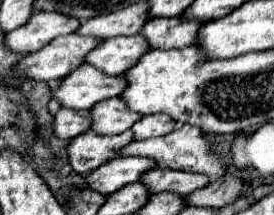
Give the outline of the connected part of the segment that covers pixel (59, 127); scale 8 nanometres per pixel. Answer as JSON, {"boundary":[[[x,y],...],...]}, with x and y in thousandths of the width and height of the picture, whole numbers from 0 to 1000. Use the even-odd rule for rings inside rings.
{"boundary":[[[215,502],[208,530],[193,530],[193,623],[230,651],[259,651],[281,623],[318,614],[332,586],[325,512],[252,512],[252,502]]]}

